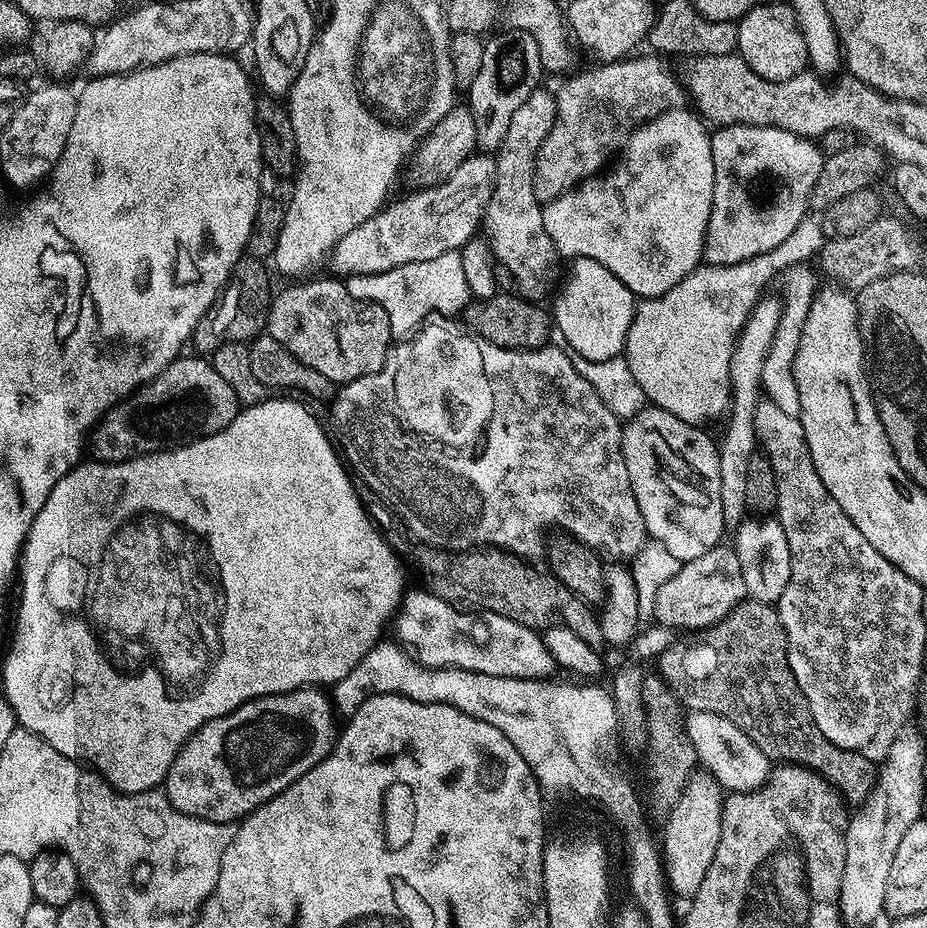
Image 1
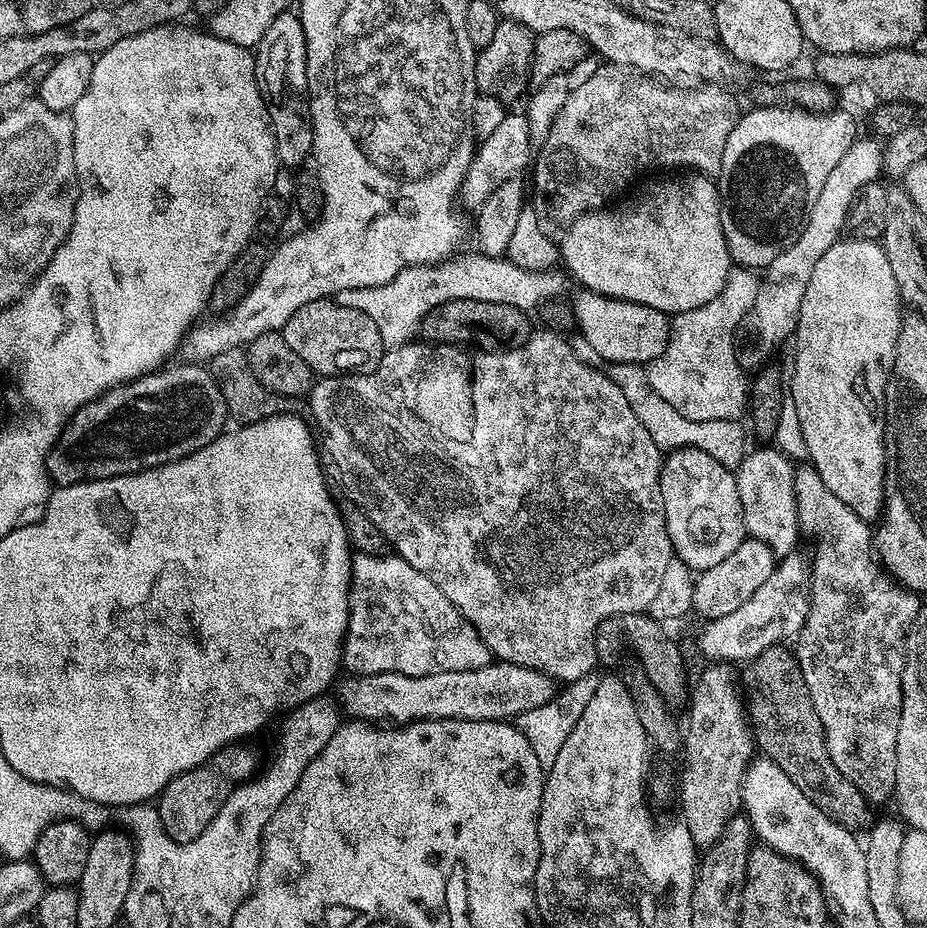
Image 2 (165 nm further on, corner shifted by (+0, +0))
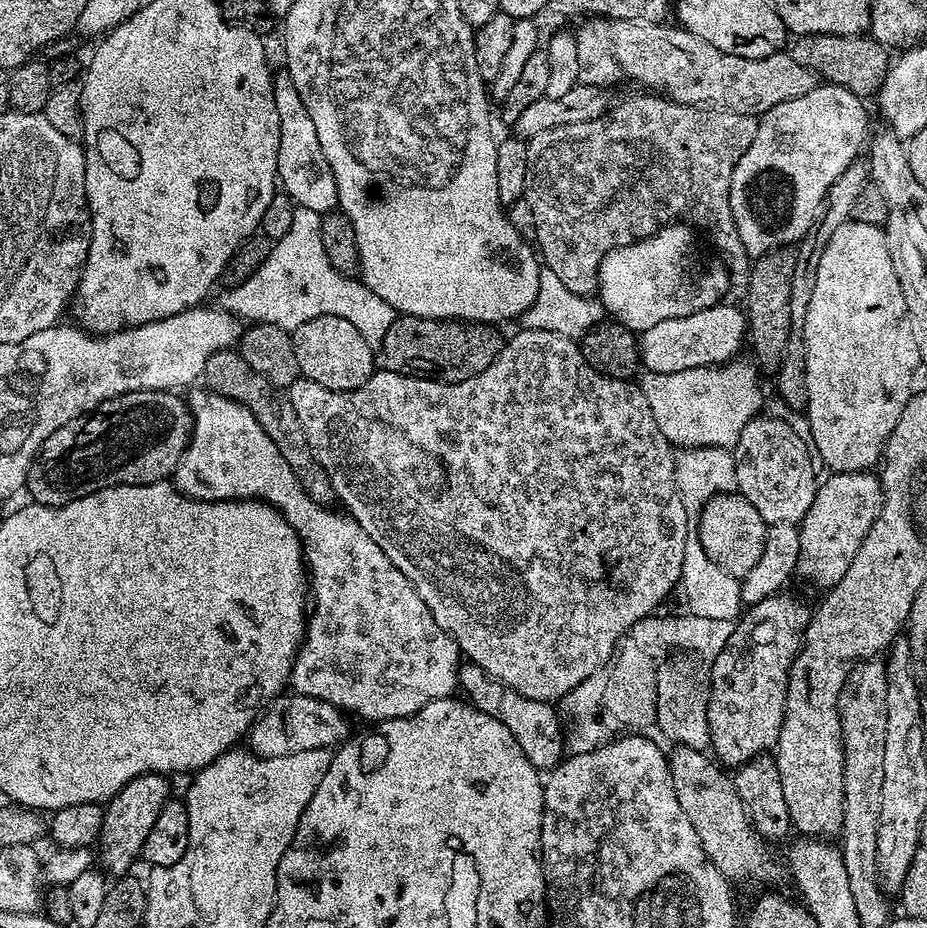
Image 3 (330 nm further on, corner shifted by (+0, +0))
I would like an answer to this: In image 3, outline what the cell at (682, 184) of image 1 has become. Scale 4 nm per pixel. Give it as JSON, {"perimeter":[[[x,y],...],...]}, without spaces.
{"perimeter":[[[673,222],[665,224],[645,240],[637,240],[635,244],[627,244],[606,253],[600,263],[598,281],[598,299],[604,304],[605,313],[631,332],[639,334],[650,330],[650,326],[658,326],[658,322],[666,322],[666,318],[682,318],[721,303],[727,297],[724,295],[730,292],[728,270],[720,262],[696,265],[695,235],[697,233],[689,225]]]}

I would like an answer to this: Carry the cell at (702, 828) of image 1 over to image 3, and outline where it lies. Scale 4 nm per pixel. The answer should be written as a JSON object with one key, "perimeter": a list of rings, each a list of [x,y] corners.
{"perimeter":[[[784,595],[762,598],[762,602],[751,605],[735,621],[730,642],[726,642],[714,662],[708,729],[711,751],[721,765],[745,764],[756,756],[771,753],[778,742],[786,706],[788,671],[800,653],[810,615],[810,608],[798,597]]]}

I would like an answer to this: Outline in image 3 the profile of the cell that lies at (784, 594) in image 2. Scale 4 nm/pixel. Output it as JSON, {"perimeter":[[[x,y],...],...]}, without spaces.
{"perimeter":[[[871,471],[866,472],[832,472],[829,480],[819,485],[814,494],[814,502],[810,510],[806,510],[804,519],[800,521],[800,557],[796,563],[796,572],[804,580],[817,584],[820,590],[833,588],[850,570],[850,562],[854,562],[854,554],[858,554],[858,546],[862,546],[862,538],[870,534],[870,526],[874,526],[880,514],[880,477]]]}

